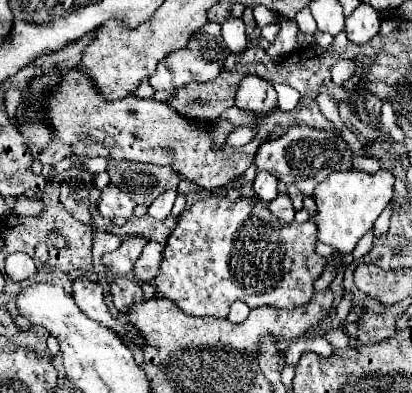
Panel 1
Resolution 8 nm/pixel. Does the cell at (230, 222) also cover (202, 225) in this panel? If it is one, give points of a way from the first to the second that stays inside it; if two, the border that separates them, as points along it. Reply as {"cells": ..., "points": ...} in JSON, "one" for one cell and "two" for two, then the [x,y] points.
{"cells":"one","points":[[217,220]]}

